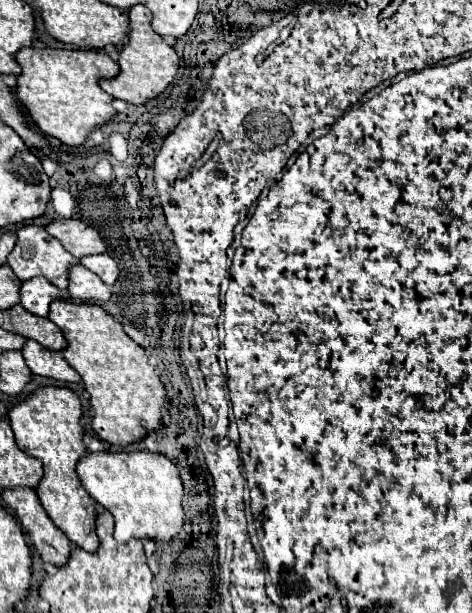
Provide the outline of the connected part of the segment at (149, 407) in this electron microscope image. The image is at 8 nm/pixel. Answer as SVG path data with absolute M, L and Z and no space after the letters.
M54 300L50 304L48 320L52 320L56 326L62 328L62 334L68 342L68 346L62 350L62 356L80 374L84 388L90 394L90 408L94 412L92 430L102 440L116 446L126 446L130 442L144 438L146 432L156 430L162 424L162 406L166 404L164 384L156 376L154 366L148 364L144 350L132 338L126 336L120 322L116 322L102 306L84 304L84 302L78 304L72 300Z

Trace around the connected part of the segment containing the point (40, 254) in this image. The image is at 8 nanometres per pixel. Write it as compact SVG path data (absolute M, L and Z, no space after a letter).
M22 226L18 230L18 240L14 250L8 254L8 266L12 268L12 272L20 278L20 280L30 280L34 276L44 276L46 280L50 280L56 288L66 290L68 286L68 268L72 264L78 264L78 260L74 256L70 256L56 238L52 238L44 228L40 226Z

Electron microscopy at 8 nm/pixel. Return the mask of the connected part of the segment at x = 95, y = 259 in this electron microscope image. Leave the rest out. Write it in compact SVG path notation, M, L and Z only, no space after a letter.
M96 254L96 256L84 256L80 258L80 264L90 268L94 274L100 276L104 284L114 284L118 278L118 264L108 254Z

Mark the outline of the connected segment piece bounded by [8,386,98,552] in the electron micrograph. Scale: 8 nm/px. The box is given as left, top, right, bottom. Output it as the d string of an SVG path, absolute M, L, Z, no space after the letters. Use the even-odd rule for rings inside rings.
M42 386L8 408L8 418L16 436L16 444L30 456L38 458L44 466L44 476L36 488L40 504L44 506L52 522L76 546L94 552L98 548L98 536L94 532L96 500L90 498L90 494L82 488L76 474L76 462L86 452L86 446L82 442L80 416L80 398L70 388L62 386Z

